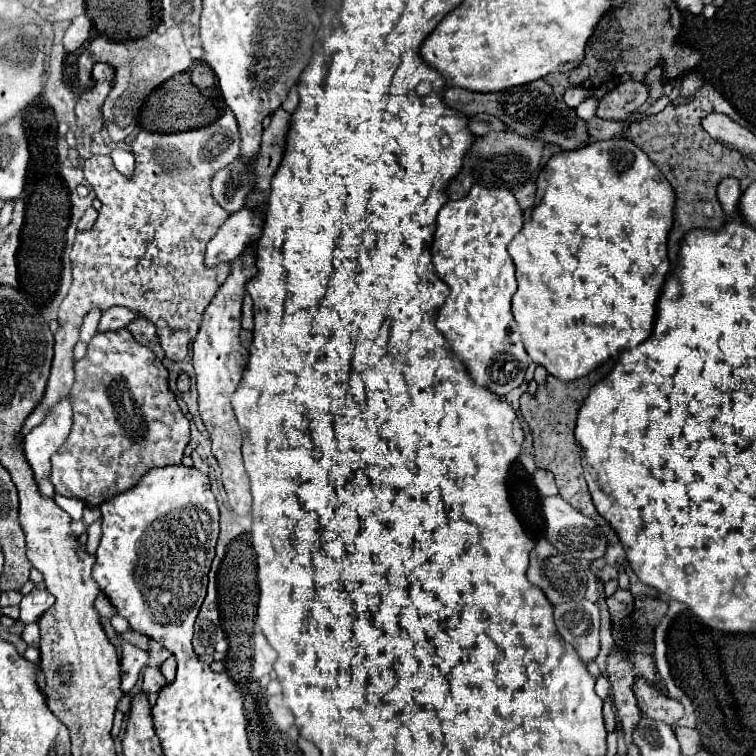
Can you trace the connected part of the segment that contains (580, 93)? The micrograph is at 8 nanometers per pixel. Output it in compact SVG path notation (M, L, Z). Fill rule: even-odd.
M570 87L564 93L564 101L566 101L568 107L578 107L580 101L584 101L586 97L588 97L588 91L582 89L582 87Z

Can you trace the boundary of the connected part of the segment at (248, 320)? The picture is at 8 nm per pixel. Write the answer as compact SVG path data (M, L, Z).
M246 295L244 297L244 307L242 307L242 329L252 329L254 327L254 313L252 313L252 299Z

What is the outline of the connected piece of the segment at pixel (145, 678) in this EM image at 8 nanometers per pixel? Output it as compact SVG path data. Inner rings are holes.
M146 667L142 673L142 691L144 693L156 693L166 685L166 679L162 677L160 669L154 667Z

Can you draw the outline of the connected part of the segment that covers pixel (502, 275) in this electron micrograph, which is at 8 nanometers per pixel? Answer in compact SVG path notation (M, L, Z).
M474 185L466 197L448 201L440 209L430 249L436 275L450 287L450 295L436 315L436 329L464 361L472 381L498 397L522 385L528 367L528 353L510 307L516 293L516 277L514 263L506 251L520 229L522 209L508 189Z

